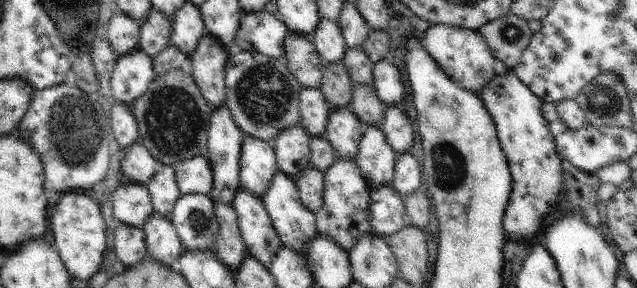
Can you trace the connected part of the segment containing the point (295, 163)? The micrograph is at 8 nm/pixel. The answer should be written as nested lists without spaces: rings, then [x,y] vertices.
[[[301,124],[282,130],[272,143],[277,168],[296,180],[311,161],[310,136]]]

